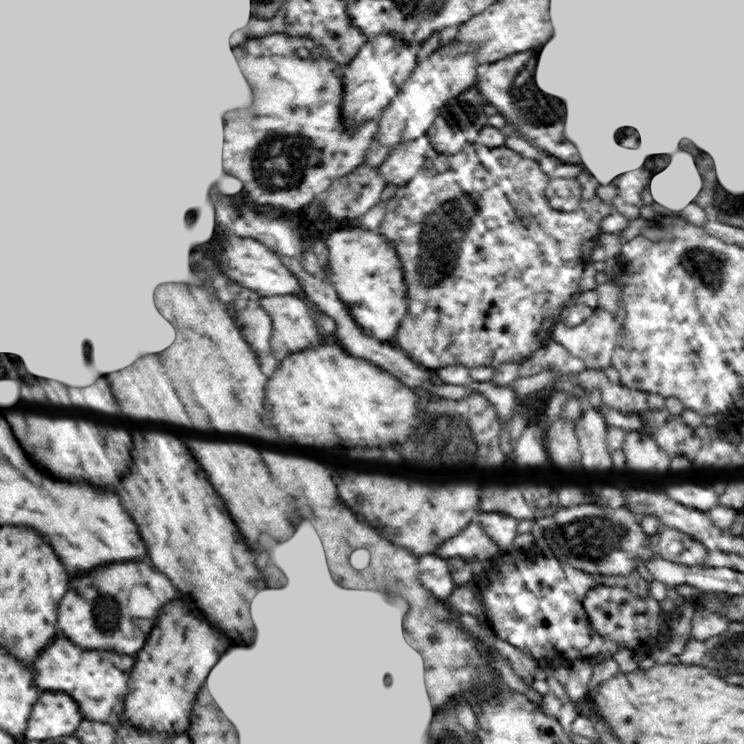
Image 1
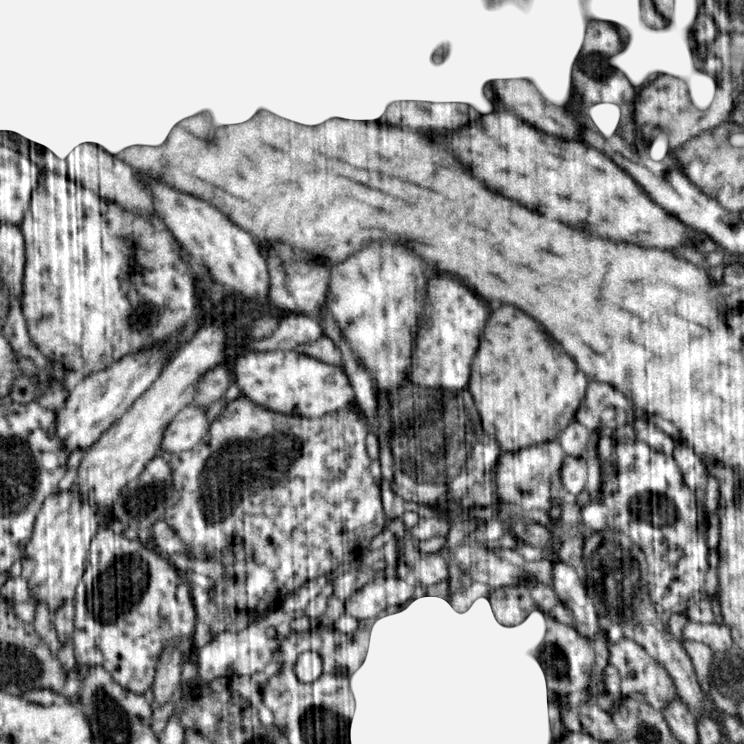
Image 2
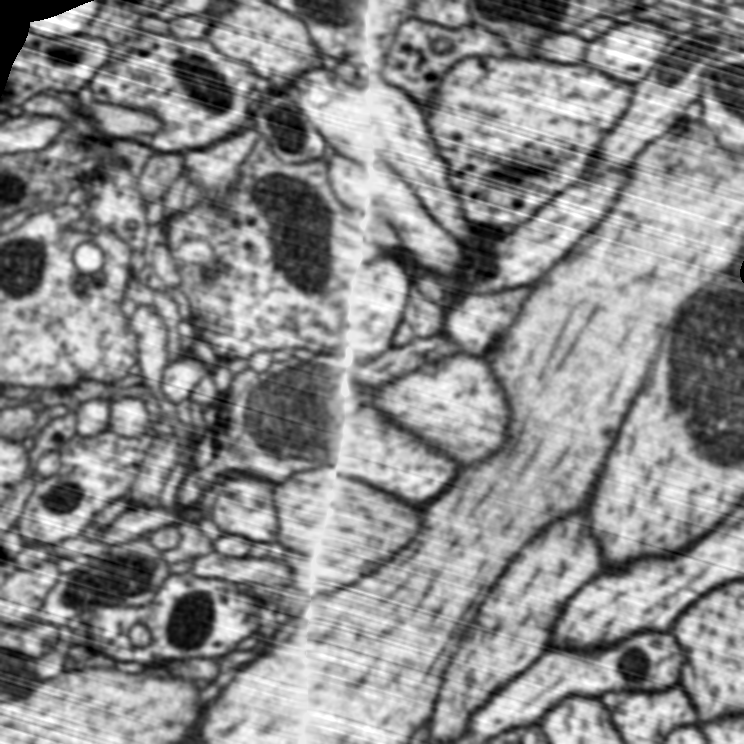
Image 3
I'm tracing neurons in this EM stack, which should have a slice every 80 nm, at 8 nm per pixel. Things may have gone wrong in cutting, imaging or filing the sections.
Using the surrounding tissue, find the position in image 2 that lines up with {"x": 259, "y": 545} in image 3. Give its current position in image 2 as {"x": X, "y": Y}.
{"x": 568, "y": 453}

